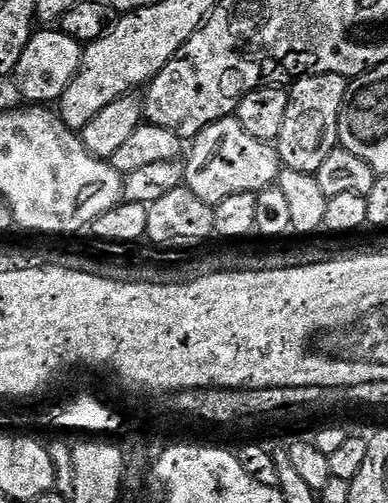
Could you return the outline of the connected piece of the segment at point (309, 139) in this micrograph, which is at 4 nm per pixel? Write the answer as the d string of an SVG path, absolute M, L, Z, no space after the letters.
M325 72L297 77L291 83L294 85L289 85L288 111L284 113L284 126L276 141L278 158L283 168L300 170L300 174L309 176L315 175L327 160L328 154L339 147L340 106L344 102L347 83L347 77Z

